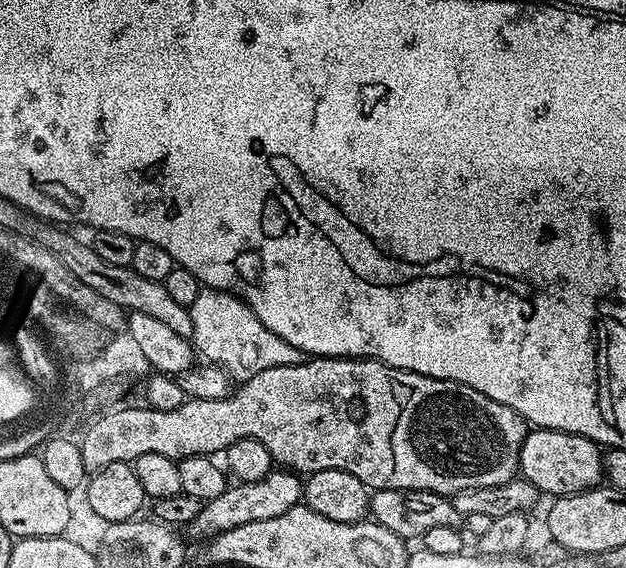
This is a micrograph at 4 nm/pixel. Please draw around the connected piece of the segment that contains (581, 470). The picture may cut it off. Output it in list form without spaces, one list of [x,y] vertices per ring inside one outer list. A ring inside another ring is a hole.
[[[534,428],[520,448],[521,477],[527,478],[543,495],[579,494],[595,489],[604,478],[604,454],[597,442],[579,434]]]

